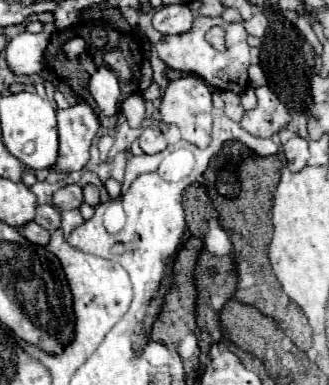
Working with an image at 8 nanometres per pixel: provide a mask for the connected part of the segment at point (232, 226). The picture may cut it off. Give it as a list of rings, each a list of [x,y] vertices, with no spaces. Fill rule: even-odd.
[[[227,144],[223,152],[219,154],[219,158],[211,164],[211,168],[203,176],[205,176],[205,186],[209,190],[209,198],[219,212],[219,224],[225,228],[225,232],[229,234],[233,242],[233,260],[237,264],[237,276],[239,276],[235,298],[243,304],[255,306],[261,314],[273,318],[279,324],[279,328],[295,342],[295,346],[307,352],[311,348],[311,326],[303,310],[279,286],[279,280],[275,278],[269,258],[267,258],[267,248],[269,248],[271,234],[273,234],[273,226],[271,226],[273,190],[279,184],[281,168],[283,168],[283,162],[279,156],[257,156],[257,154],[249,154],[249,150],[241,148],[239,144]],[[231,156],[243,158],[239,166],[241,194],[233,200],[221,196],[215,190],[215,170]]]

